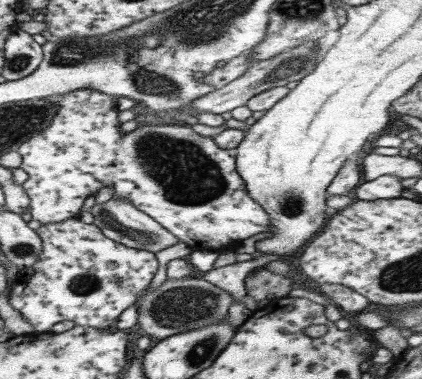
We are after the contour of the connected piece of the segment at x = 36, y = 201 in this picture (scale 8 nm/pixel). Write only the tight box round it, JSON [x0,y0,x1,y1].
[17,89,269,251]

